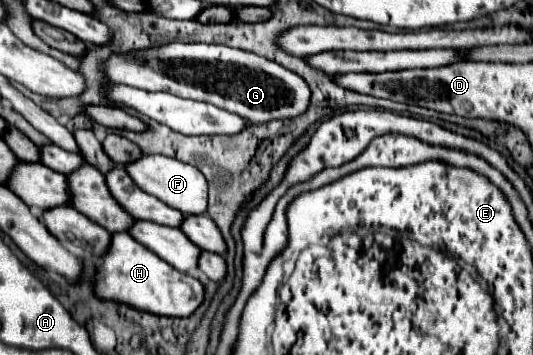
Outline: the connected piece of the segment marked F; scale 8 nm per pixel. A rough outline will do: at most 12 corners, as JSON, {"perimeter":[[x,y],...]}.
{"perimeter":[[161,154],[123,164],[133,182],[185,216],[207,210],[207,180]]}

